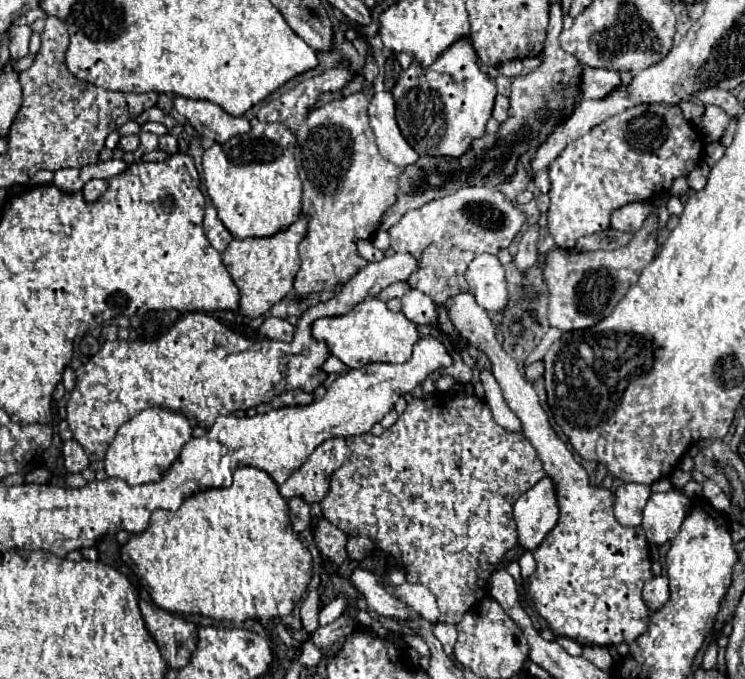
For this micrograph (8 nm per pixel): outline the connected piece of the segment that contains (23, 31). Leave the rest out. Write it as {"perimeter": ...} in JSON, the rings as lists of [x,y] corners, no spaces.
{"perimeter":[[[11,27],[9,29],[11,39],[9,39],[9,49],[11,57],[17,61],[29,53],[29,37],[31,37],[31,27]]]}

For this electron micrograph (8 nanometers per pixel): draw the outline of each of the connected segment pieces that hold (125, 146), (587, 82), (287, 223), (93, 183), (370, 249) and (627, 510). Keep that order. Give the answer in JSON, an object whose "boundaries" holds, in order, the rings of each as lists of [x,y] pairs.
{"boundaries":[[[[125,135],[119,141],[119,149],[125,153],[135,153],[139,149],[139,135]]],[[[583,67],[581,73],[581,97],[587,99],[597,99],[597,97],[605,97],[605,93],[611,93],[617,85],[621,83],[619,73],[617,71],[609,71],[609,69],[589,69]]],[[[251,119],[251,131],[229,139],[225,145],[211,145],[203,155],[203,179],[205,189],[217,209],[219,219],[235,239],[249,237],[273,237],[289,229],[301,213],[301,179],[293,157],[295,135],[281,123],[261,123]]],[[[91,179],[85,187],[83,187],[83,197],[85,197],[85,201],[89,201],[89,203],[93,203],[93,201],[97,201],[105,191],[107,191],[107,181],[105,179]]],[[[361,241],[359,253],[361,253],[361,257],[365,257],[367,261],[381,261],[381,259],[385,257],[385,253],[379,251],[379,249],[375,249],[371,241]]],[[[621,483],[615,491],[615,517],[625,527],[637,527],[643,519],[643,507],[651,497],[649,485]]]]}

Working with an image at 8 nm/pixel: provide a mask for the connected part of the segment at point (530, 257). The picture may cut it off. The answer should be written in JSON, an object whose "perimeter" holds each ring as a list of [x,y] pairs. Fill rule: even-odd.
{"perimeter":[[[533,223],[521,235],[519,253],[513,257],[513,263],[519,267],[519,271],[525,271],[537,263],[537,239],[539,239],[539,225]]]}

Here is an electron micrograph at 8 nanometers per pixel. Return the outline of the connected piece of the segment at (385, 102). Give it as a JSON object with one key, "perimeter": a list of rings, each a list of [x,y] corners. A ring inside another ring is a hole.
{"perimeter":[[[375,93],[369,105],[371,129],[377,137],[379,153],[393,165],[405,169],[415,165],[419,155],[411,149],[411,145],[401,135],[395,117],[396,105],[391,93]]]}

